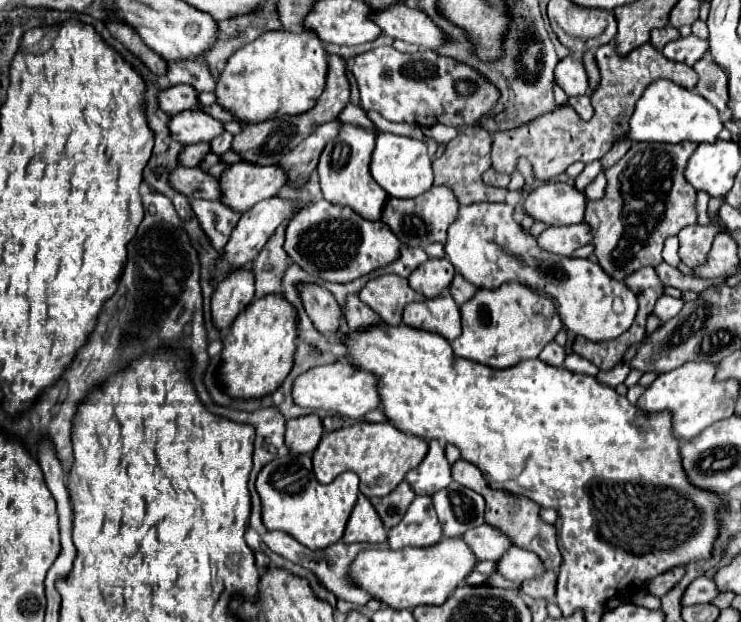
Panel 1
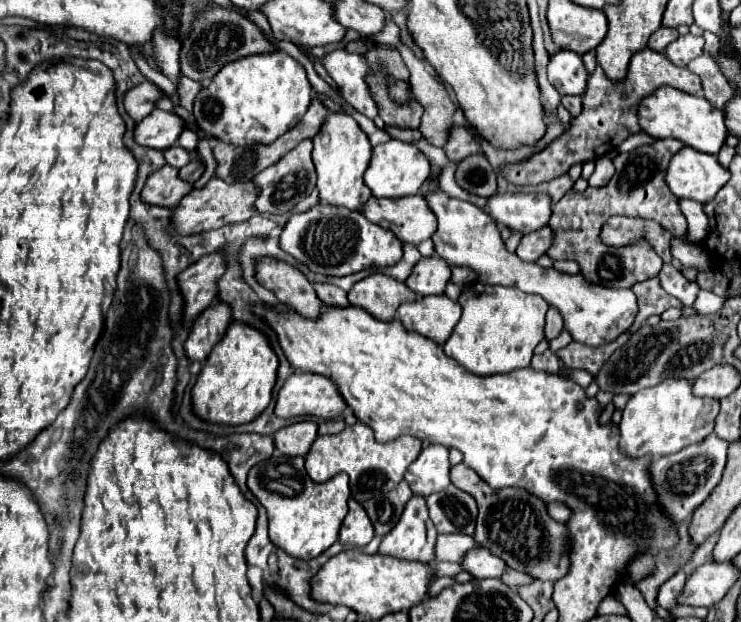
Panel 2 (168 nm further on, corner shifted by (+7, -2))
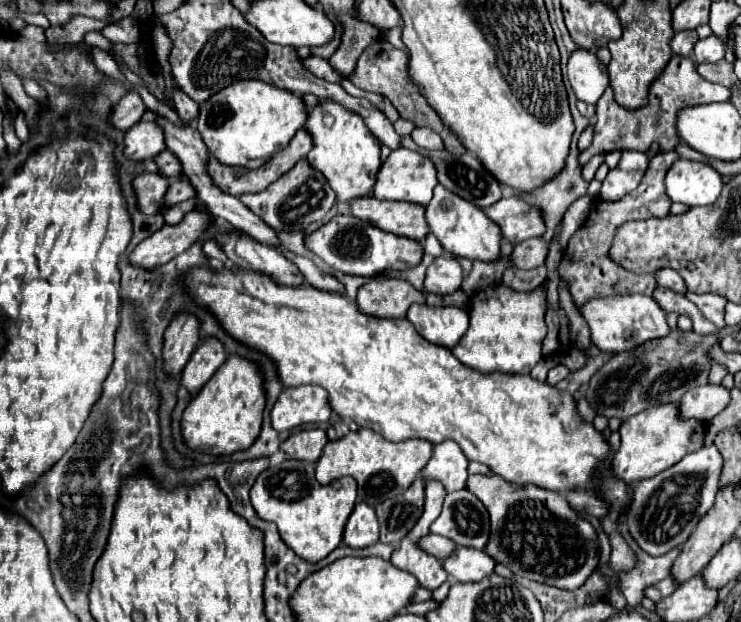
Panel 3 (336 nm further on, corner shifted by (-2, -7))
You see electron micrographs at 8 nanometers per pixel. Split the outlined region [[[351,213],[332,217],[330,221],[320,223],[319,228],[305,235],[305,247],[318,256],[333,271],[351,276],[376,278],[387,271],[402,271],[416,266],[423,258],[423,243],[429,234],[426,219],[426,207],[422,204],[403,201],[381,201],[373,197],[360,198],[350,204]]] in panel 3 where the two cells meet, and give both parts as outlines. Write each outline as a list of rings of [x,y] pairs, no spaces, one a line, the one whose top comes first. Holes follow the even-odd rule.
[[[373,197],[360,198],[350,204],[351,215],[374,226],[422,242],[429,234],[426,207],[403,201],[381,201]]]
[[[340,214],[330,221],[320,223],[319,228],[305,235],[305,247],[318,256],[333,271],[351,276],[376,278],[387,271],[402,271],[416,266],[423,258],[423,243],[392,234],[358,217]]]

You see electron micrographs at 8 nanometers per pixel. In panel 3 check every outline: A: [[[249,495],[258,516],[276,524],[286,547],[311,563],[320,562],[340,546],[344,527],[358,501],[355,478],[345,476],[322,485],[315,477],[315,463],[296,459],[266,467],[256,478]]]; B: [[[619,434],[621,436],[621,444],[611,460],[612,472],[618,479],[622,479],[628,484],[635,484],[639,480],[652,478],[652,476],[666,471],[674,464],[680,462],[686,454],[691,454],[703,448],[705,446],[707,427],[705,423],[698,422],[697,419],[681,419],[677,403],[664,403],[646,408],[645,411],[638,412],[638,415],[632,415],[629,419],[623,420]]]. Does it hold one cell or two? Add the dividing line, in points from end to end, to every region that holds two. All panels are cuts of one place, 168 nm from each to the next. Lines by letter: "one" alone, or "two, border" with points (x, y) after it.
A: one
B: one

